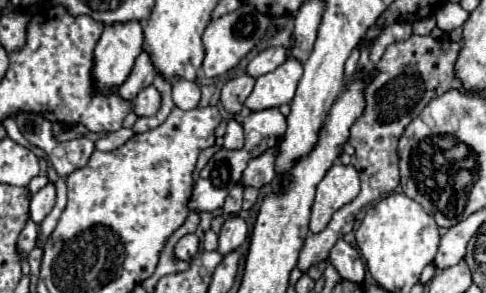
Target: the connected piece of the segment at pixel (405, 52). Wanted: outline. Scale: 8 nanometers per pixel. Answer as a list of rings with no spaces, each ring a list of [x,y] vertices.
[[[409,36],[403,42],[395,42],[385,48],[379,64],[367,72],[365,76],[365,108],[361,118],[355,120],[349,144],[355,148],[355,154],[351,156],[351,164],[357,168],[361,176],[361,192],[355,200],[341,206],[327,228],[319,234],[309,234],[305,240],[305,246],[299,254],[299,268],[307,272],[311,264],[317,264],[321,260],[327,260],[329,250],[333,244],[353,230],[355,216],[361,212],[361,208],[383,194],[389,194],[399,184],[399,158],[397,158],[397,144],[403,136],[405,128],[413,118],[421,114],[421,110],[437,96],[457,88],[461,92],[463,86],[455,78],[455,60],[461,50],[461,44],[431,36]]]

